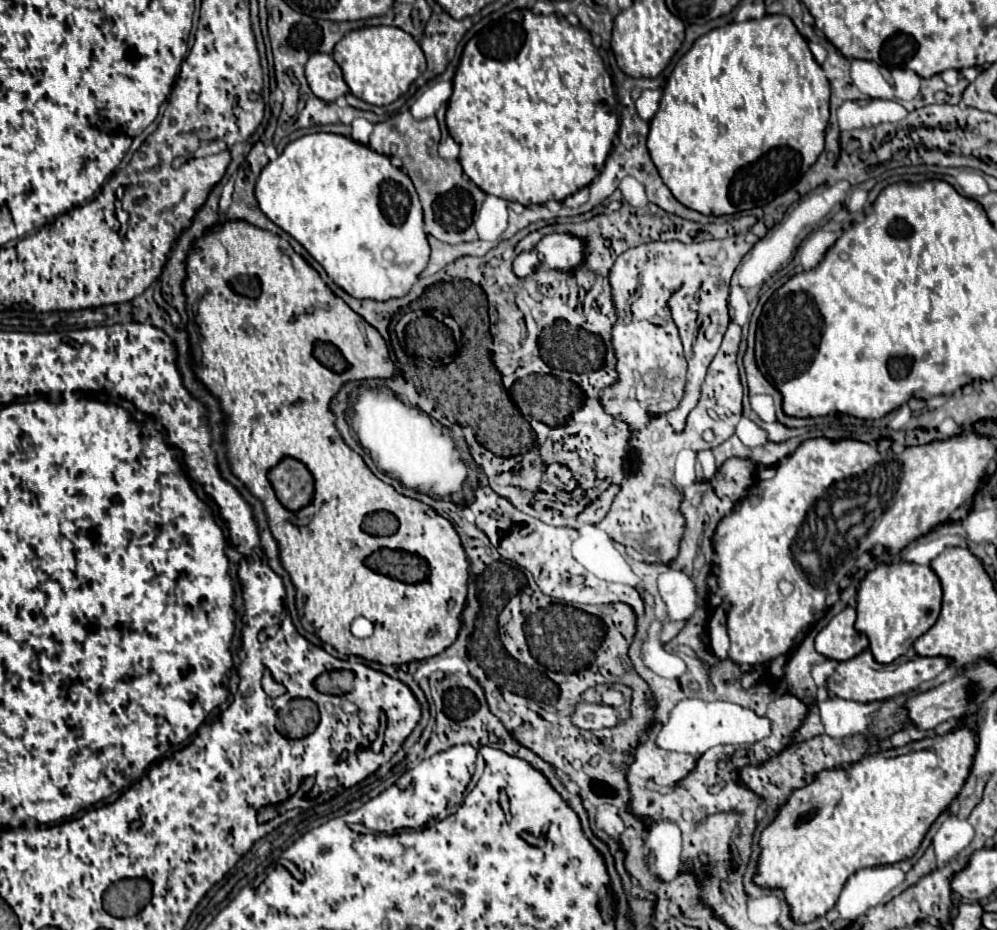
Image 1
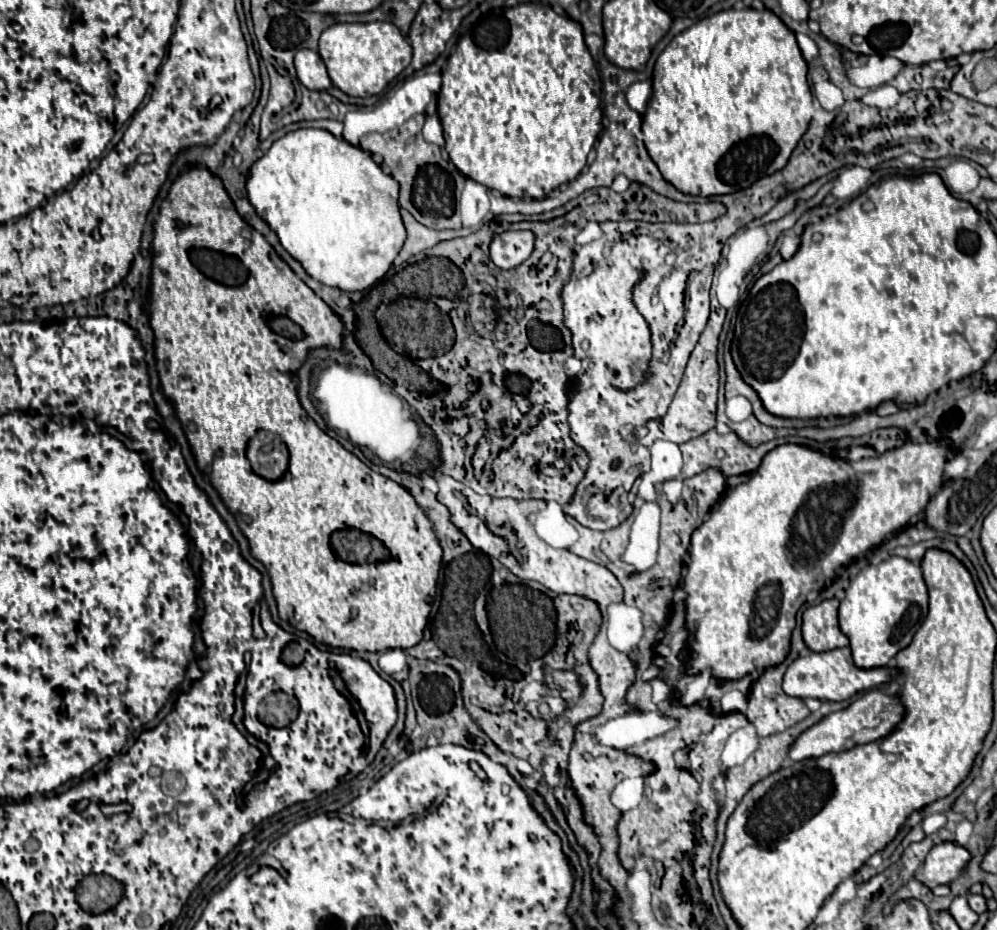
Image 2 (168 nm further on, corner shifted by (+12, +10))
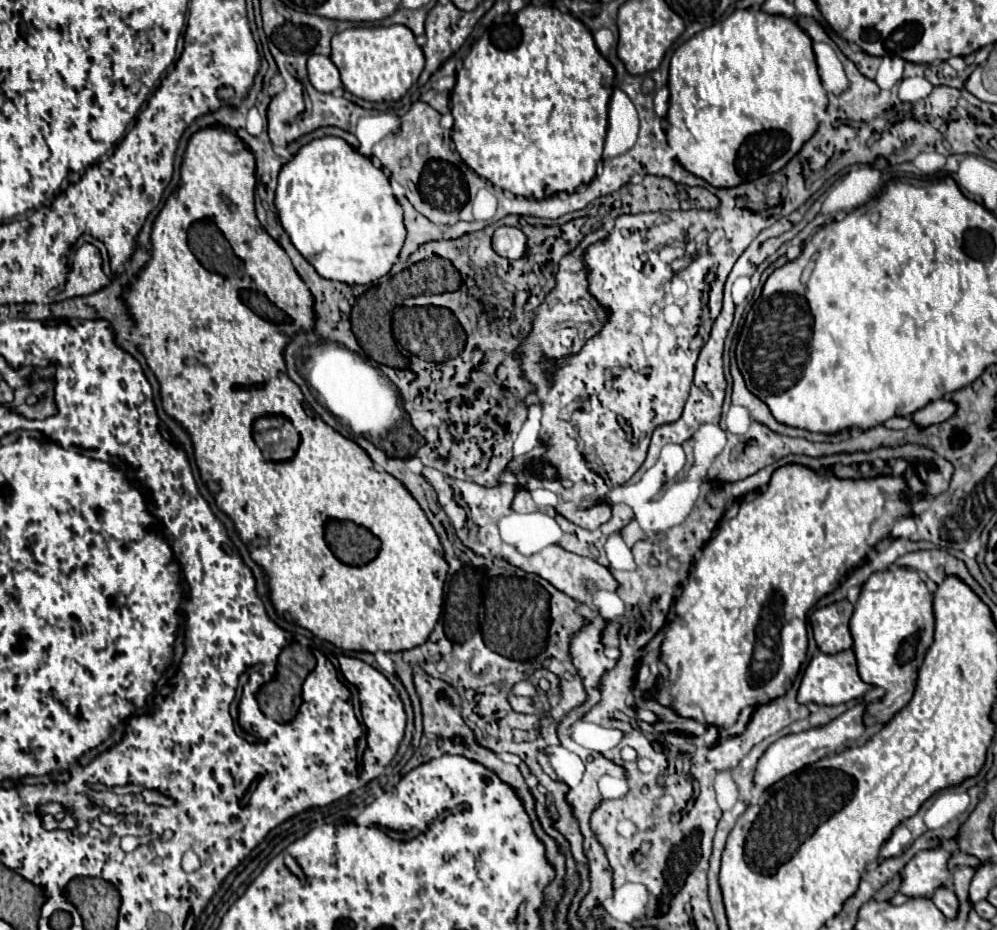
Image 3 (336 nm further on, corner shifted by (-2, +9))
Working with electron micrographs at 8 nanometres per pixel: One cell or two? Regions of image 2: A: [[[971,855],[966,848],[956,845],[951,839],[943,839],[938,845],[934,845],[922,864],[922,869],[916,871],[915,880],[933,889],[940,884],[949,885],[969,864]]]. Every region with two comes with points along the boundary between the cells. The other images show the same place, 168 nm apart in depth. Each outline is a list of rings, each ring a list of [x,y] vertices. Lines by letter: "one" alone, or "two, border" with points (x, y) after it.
A: one

